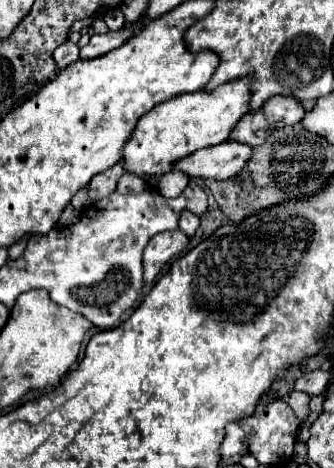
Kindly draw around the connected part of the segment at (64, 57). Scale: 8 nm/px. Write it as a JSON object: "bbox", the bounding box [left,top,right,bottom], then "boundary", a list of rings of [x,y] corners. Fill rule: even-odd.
{"bbox":[53,41,79,69],"boundary":[[[65,41],[63,45],[59,45],[55,51],[53,51],[53,59],[57,63],[57,69],[63,69],[75,61],[79,61],[79,47],[71,41]]]}

